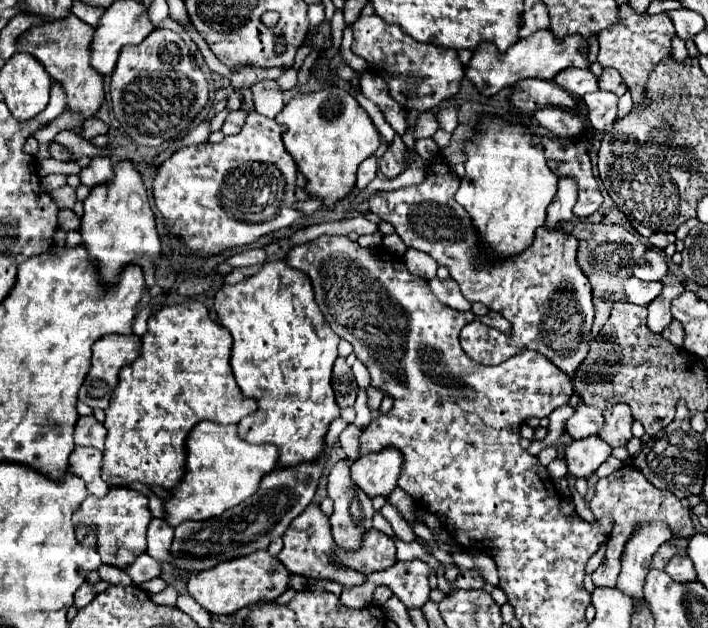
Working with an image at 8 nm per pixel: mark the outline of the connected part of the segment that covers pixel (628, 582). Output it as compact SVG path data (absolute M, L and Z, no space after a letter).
M663 522L641 524L641 528L629 538L621 556L621 574L617 588L625 592L635 604L643 602L643 584L651 570L651 558L657 548L671 538L671 530Z

